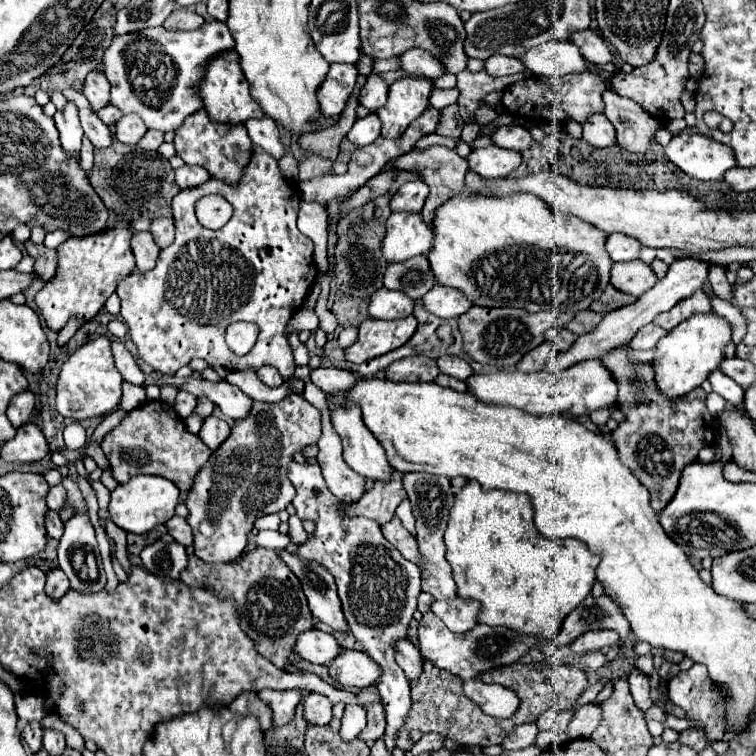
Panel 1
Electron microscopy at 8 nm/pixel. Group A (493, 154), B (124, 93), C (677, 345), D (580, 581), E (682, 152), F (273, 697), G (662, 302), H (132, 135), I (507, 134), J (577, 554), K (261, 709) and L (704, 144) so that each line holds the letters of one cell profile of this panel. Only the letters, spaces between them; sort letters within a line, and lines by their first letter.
A
B
C
D J
E L
F
G
H
I
K

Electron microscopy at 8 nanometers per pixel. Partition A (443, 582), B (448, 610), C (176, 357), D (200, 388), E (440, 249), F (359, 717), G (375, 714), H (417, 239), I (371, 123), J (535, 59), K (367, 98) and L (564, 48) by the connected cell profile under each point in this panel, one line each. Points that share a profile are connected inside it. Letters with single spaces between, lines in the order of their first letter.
A
B
C
D
E
F
G
H
I
J L
K

